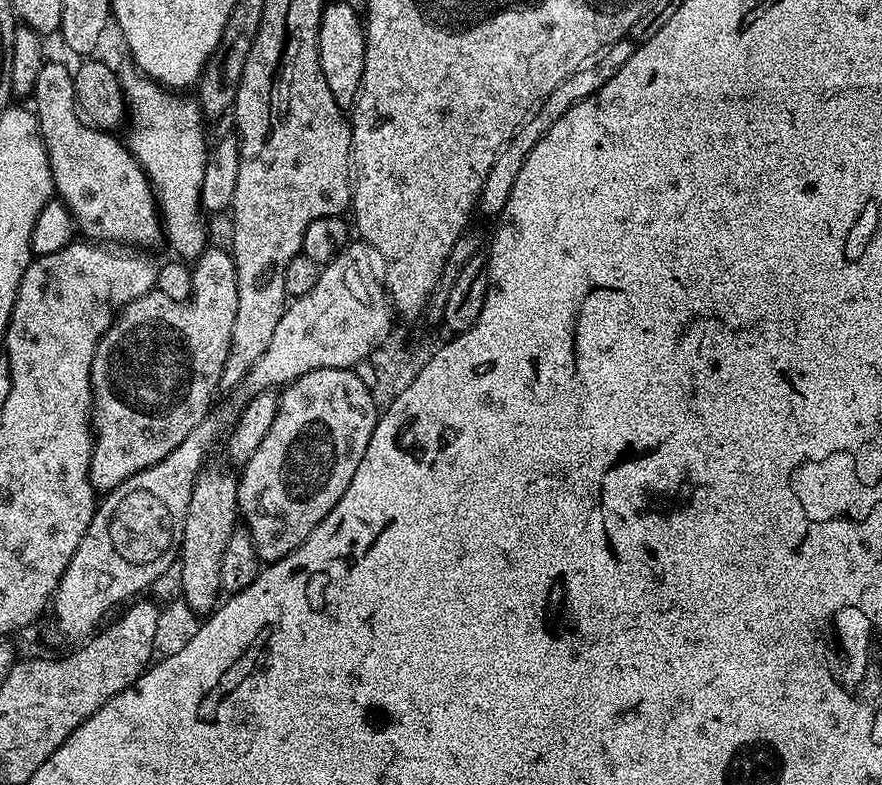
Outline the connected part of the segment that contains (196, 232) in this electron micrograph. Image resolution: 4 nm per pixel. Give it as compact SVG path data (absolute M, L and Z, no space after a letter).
M154 93L136 96L132 108L140 115L141 128L130 139L132 155L148 173L152 187L158 193L162 207L162 226L166 240L181 261L195 262L209 247L208 232L205 229L201 205L201 188L206 162L209 159L208 146L201 130L196 126L183 124L176 117L176 100L164 96L159 100Z

